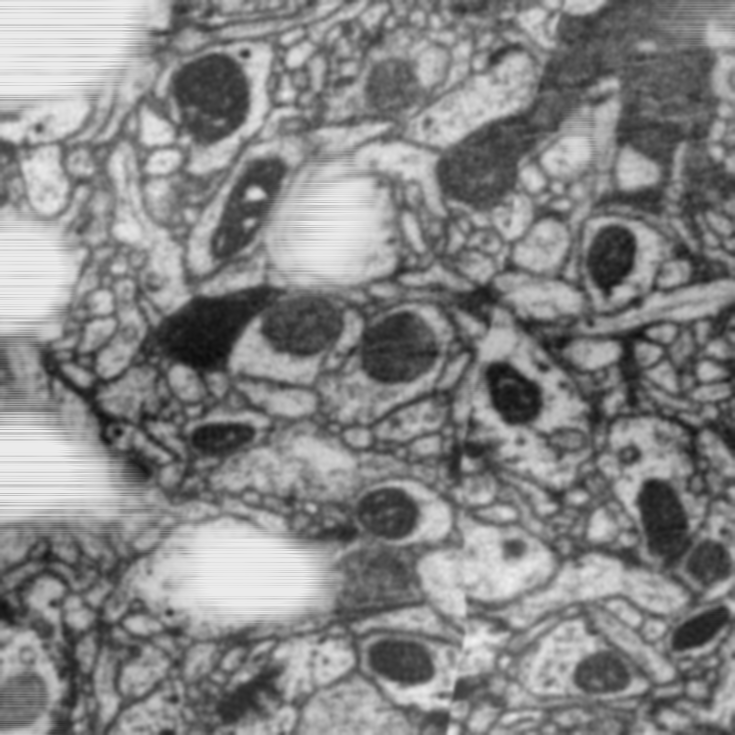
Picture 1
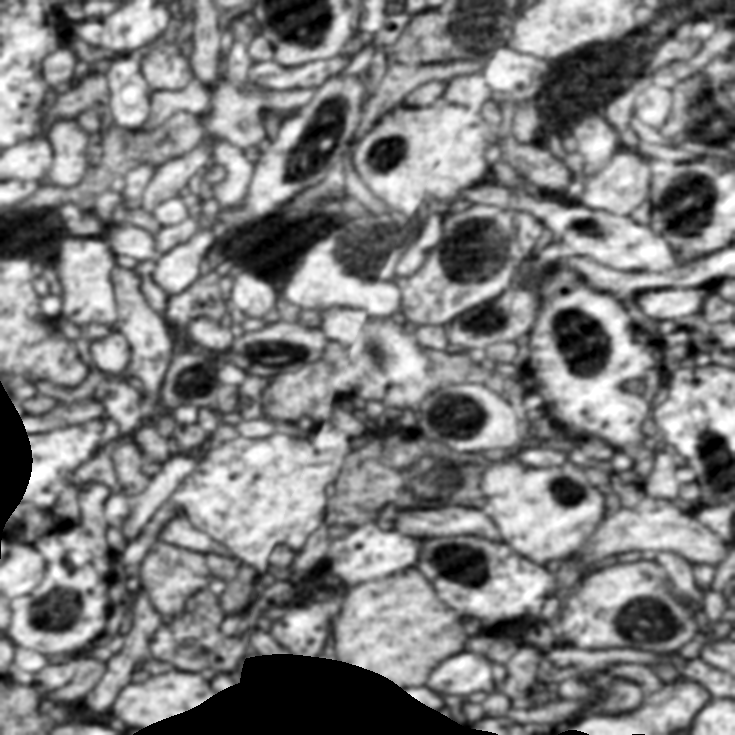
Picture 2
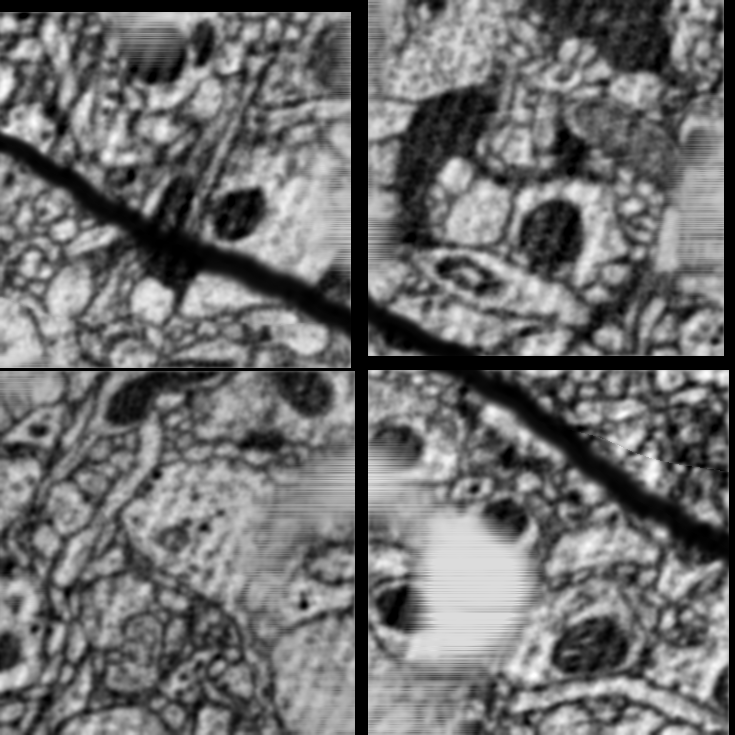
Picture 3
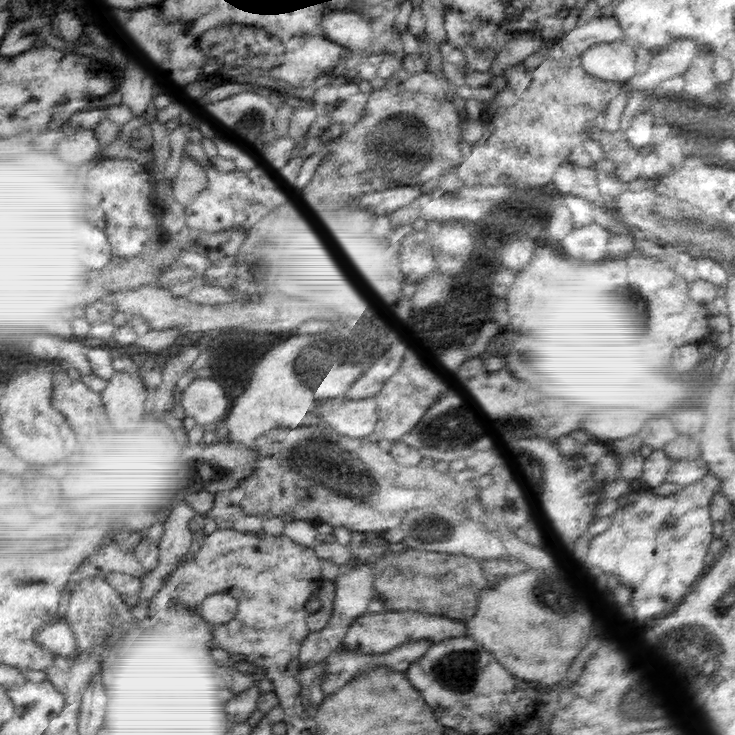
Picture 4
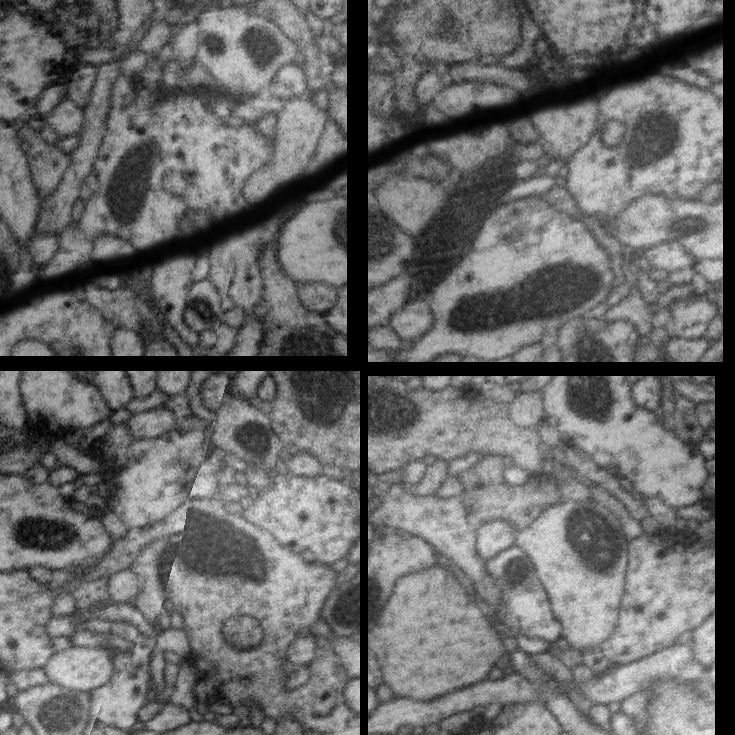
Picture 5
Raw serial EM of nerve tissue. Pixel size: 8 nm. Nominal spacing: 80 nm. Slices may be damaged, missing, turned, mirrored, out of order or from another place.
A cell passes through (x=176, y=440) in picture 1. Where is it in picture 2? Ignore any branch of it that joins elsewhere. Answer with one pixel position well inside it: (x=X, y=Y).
(x=207, y=332)

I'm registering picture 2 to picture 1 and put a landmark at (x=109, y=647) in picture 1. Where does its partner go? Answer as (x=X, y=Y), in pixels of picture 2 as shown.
(x=153, y=557)

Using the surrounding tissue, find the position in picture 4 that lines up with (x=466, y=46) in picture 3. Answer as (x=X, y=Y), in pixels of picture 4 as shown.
(x=533, y=135)

